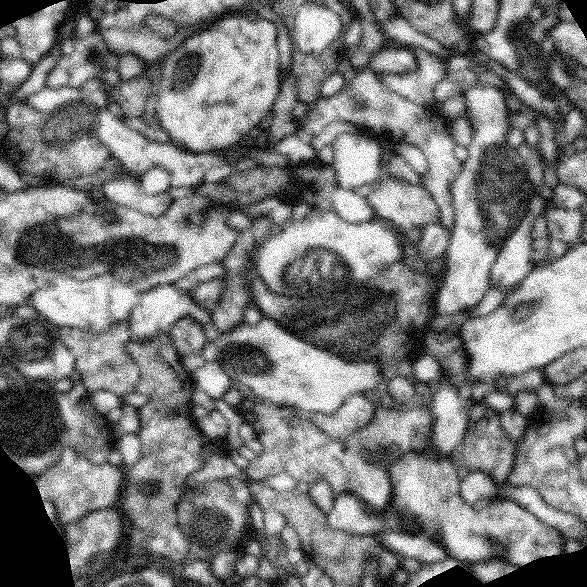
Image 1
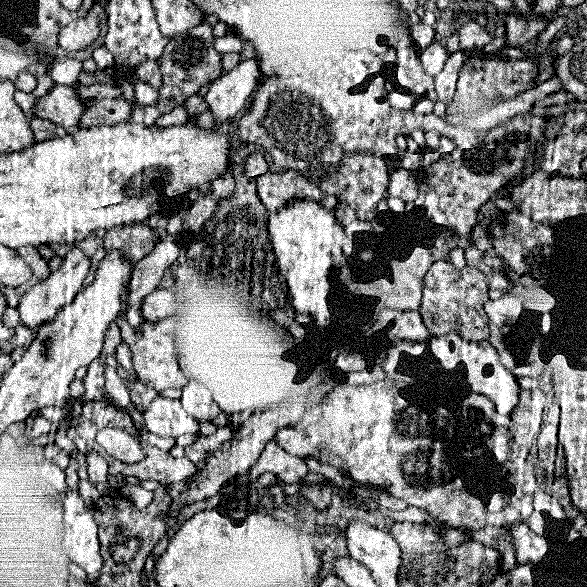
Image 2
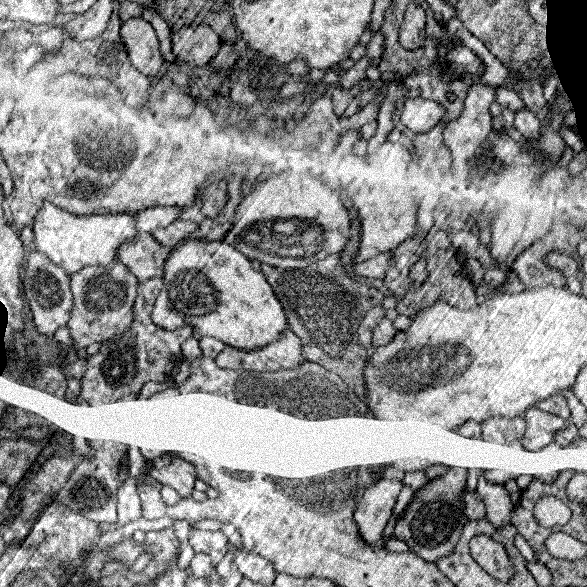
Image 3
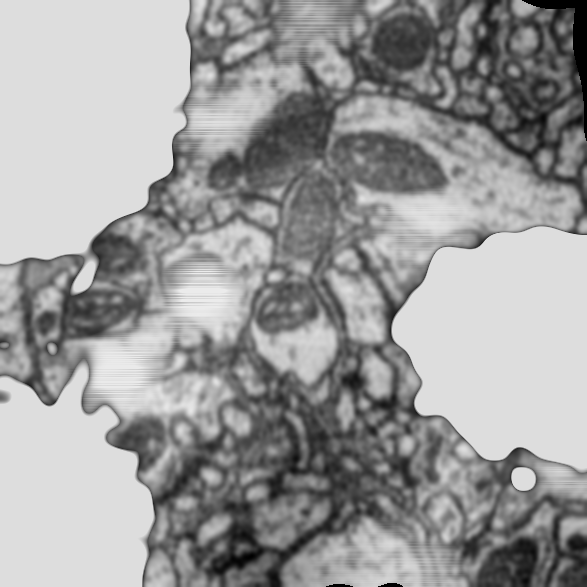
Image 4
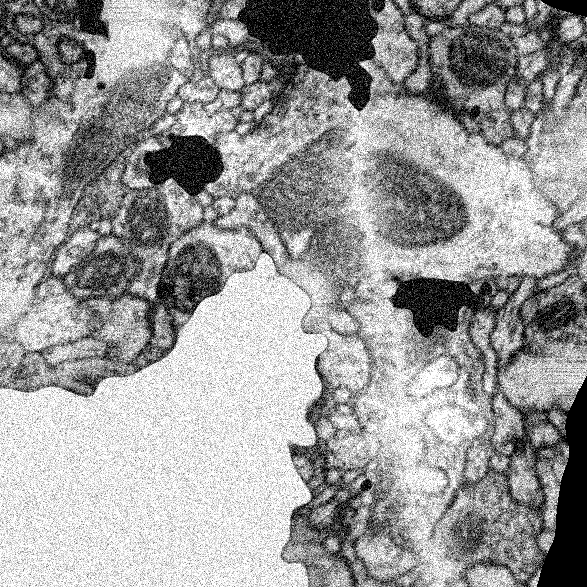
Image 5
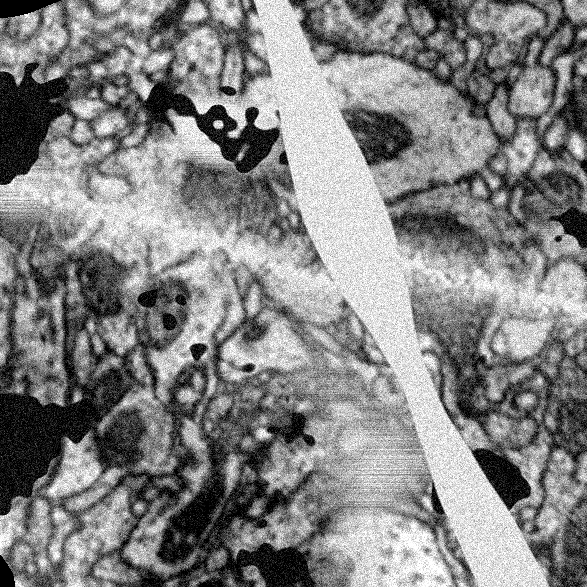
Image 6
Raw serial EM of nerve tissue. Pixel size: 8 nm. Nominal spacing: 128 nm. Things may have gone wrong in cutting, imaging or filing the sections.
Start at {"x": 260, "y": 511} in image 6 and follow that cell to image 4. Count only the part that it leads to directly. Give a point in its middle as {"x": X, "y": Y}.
{"x": 219, "y": 524}

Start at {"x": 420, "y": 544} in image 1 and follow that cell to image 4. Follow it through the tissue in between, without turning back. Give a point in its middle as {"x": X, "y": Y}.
{"x": 256, "y": 41}

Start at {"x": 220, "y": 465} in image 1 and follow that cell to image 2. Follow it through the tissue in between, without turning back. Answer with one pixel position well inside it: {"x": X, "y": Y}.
{"x": 411, "y": 160}

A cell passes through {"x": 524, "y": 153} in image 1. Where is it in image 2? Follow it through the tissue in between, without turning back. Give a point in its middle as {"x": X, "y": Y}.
{"x": 24, "y": 336}

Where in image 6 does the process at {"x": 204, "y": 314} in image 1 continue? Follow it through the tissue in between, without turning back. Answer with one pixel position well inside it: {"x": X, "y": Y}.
{"x": 80, "y": 467}

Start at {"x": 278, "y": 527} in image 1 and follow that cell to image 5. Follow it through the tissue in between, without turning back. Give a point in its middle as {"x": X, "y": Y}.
{"x": 253, "y": 65}

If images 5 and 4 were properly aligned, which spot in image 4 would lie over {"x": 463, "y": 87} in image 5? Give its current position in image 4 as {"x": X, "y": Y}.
{"x": 394, "y": 63}

